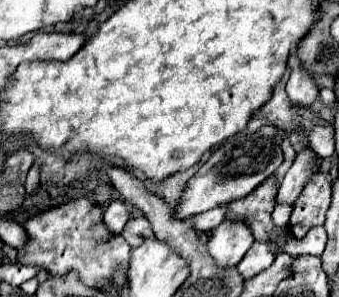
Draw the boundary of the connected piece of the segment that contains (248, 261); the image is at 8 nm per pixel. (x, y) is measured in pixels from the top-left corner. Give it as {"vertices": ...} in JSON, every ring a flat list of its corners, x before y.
{"vertices":[[282,233,276,242,270,242,270,244,262,244,262,242,254,242,254,248,250,248,246,252,246,256,240,260,240,264,236,266,238,272,248,280,256,274,260,274,262,270,270,268,270,264,274,262,274,254,276,250,286,244,296,240,295,236,291,233]]}

